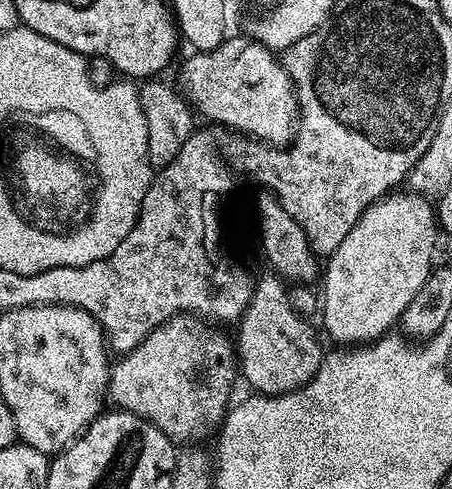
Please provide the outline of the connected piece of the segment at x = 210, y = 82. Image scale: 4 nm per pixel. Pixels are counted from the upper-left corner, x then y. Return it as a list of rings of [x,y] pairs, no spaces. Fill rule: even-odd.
[[[250,36],[231,37],[224,37],[217,48],[190,55],[192,58],[179,74],[186,101],[209,121],[240,130],[248,134],[243,135],[248,139],[264,144],[290,143],[297,130],[299,112],[295,83],[270,48]]]

